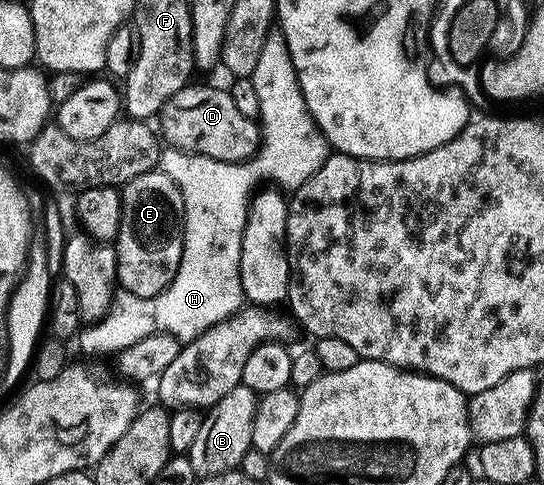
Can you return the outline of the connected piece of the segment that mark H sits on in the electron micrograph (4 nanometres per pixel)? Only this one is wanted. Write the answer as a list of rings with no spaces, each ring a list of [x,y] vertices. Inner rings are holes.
[[[271,30],[264,38],[264,50],[260,50],[252,79],[260,97],[262,145],[258,147],[257,154],[250,160],[233,164],[207,156],[194,156],[169,146],[161,149],[158,168],[168,174],[172,182],[176,182],[184,198],[186,233],[180,266],[174,281],[160,294],[147,300],[131,292],[115,291],[104,318],[95,324],[85,325],[76,337],[78,348],[84,355],[113,357],[140,342],[140,338],[148,338],[148,334],[157,332],[172,334],[183,342],[195,340],[204,334],[204,330],[227,320],[243,307],[238,267],[242,231],[252,193],[263,182],[282,190],[300,187],[320,170],[320,166],[324,166],[326,157],[332,152],[330,143],[308,110],[308,102],[304,102],[304,94],[296,78],[296,66],[292,66],[292,54],[288,54],[288,42],[281,30]]]

